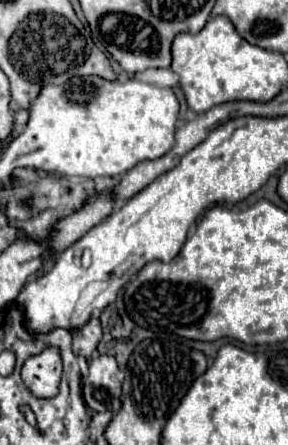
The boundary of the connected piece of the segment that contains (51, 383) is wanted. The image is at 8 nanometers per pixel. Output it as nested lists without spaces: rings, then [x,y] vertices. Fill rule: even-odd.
[[[48,348],[22,366],[22,380],[36,398],[52,398],[60,386],[60,350]]]

